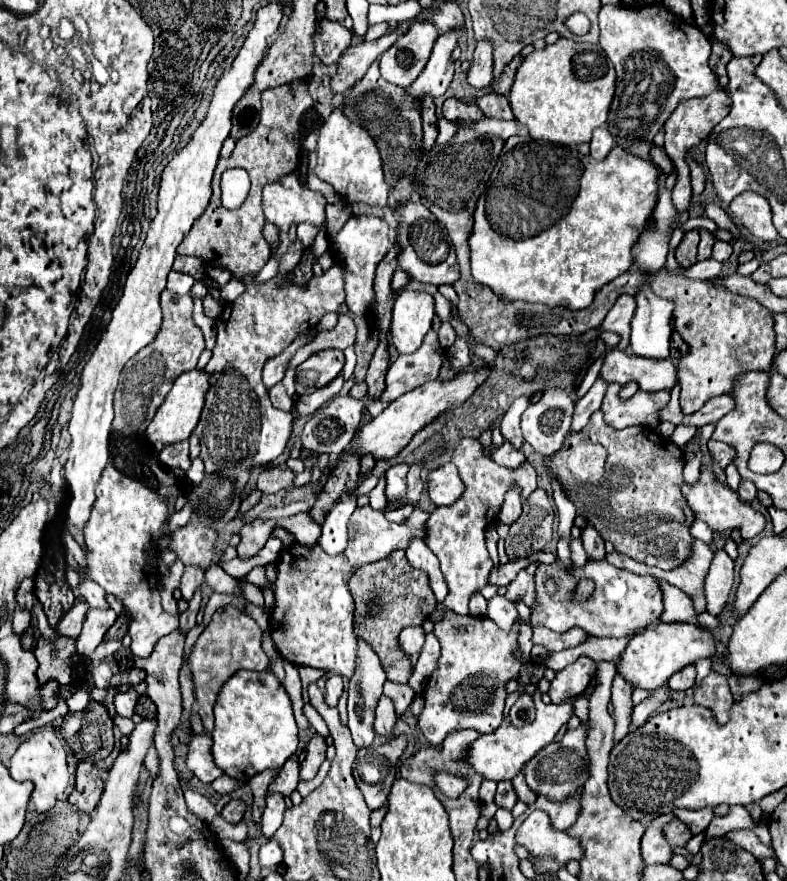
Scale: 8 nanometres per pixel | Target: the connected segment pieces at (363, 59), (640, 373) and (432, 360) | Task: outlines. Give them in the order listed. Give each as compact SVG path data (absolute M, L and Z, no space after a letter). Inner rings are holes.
M402 23L396 31L386 33L378 41L362 41L358 45L348 47L342 53L340 61L336 63L336 75L332 75L332 79L330 79L332 93L344 93L344 91L352 89L356 85L356 81L360 81L364 77L364 73L368 71L372 61L378 59L398 39L398 35L406 31L408 25L410 23Z
M612 349L602 367L602 375L606 381L614 381L618 385L636 381L642 391L656 393L656 391L672 391L678 383L676 363L672 359L656 361L656 359L644 359L636 357L630 351L618 351Z
M428 331L422 347L418 351L414 351L410 355L400 355L390 365L388 375L386 375L386 391L380 397L380 401L390 403L390 401L398 399L402 393L412 391L426 381L438 379L438 371L442 367L444 355L446 355L446 351L438 343L436 331Z

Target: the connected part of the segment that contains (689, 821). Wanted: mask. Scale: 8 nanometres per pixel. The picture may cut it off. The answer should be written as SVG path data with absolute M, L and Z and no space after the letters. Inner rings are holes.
M680 809L680 811L676 811L674 813L678 819L682 819L688 827L690 827L690 831L692 831L692 835L698 835L698 833L702 833L708 825L710 825L710 821L714 819L714 813L712 813L712 809L696 809L696 811L688 811L688 809Z

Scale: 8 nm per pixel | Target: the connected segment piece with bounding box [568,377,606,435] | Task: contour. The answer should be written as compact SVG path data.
M598 377L596 383L590 387L590 391L580 401L576 401L574 413L572 413L572 427L570 427L568 435L578 433L578 431L582 431L586 427L590 415L602 405L604 391L606 391L606 381L602 377Z

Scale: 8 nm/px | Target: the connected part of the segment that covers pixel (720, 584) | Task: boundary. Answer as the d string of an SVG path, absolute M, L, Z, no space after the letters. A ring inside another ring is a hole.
M726 551L714 553L710 571L706 575L706 603L710 615L720 615L730 599L730 591L734 585L734 561L726 555Z

